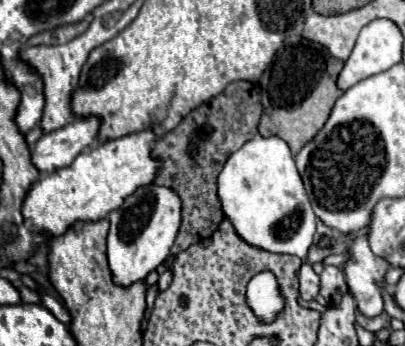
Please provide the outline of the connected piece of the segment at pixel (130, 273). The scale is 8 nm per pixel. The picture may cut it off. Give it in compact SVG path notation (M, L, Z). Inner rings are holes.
M140 187L124 201L120 211L108 215L108 221L108 263L112 281L120 287L130 287L136 281L144 281L148 273L166 261L180 227L180 199L176 199L168 187Z

